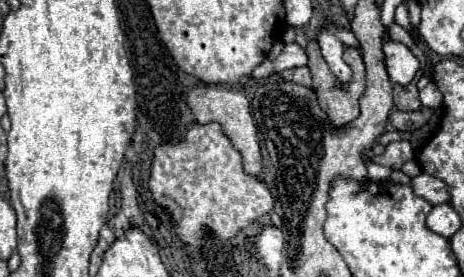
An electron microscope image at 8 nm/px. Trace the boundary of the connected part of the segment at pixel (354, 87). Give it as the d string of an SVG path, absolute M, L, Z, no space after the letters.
M309 41L305 51L307 51L307 57L309 57L307 67L311 69L311 75L313 75L313 89L315 89L315 93L317 93L317 99L319 99L321 109L329 115L329 119L331 119L331 123L333 123L335 127L341 127L341 125L345 125L347 121L353 121L353 119L359 115L359 105L357 105L357 101L359 101L359 97L361 97L361 93L363 93L363 89L365 89L365 65L363 65L363 59L361 59L359 51L357 51L355 47L345 47L345 51L343 51L343 61L345 61L345 63L351 67L351 71L353 71L353 81L347 83L345 87L343 87L343 85L337 81L337 77L331 73L329 65L325 63L325 59L323 59L323 55L321 55L321 49L319 49L319 43L317 43L317 41Z

